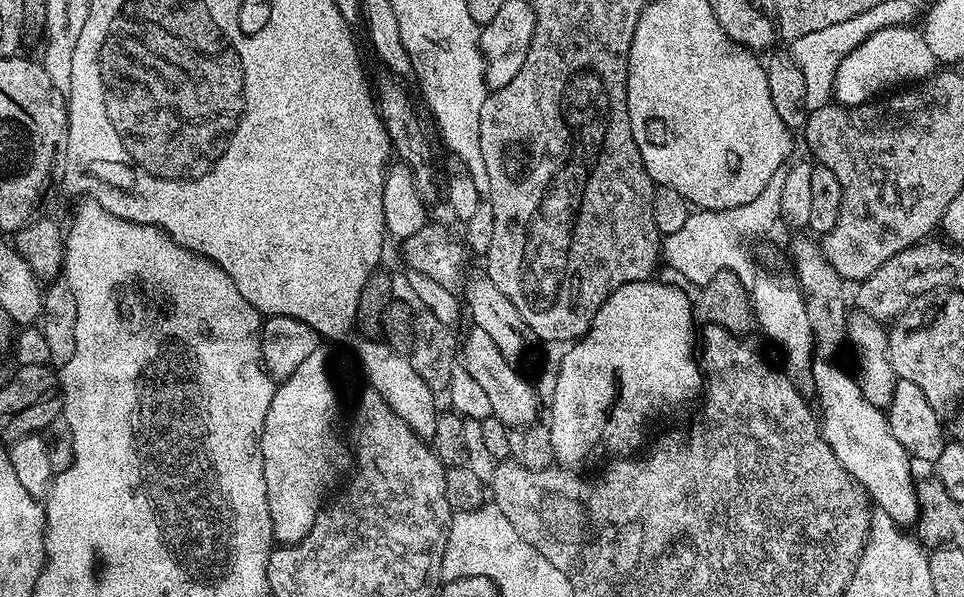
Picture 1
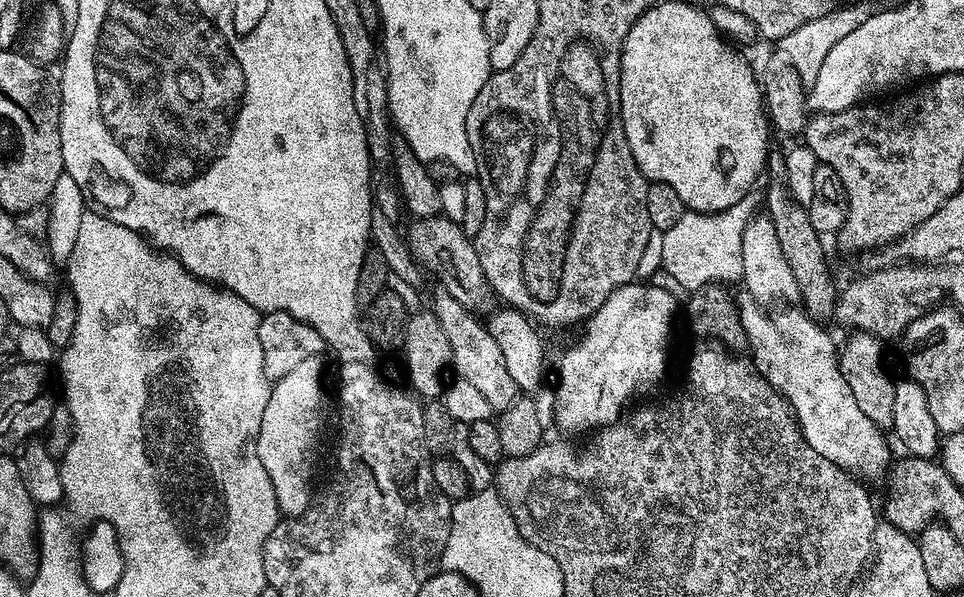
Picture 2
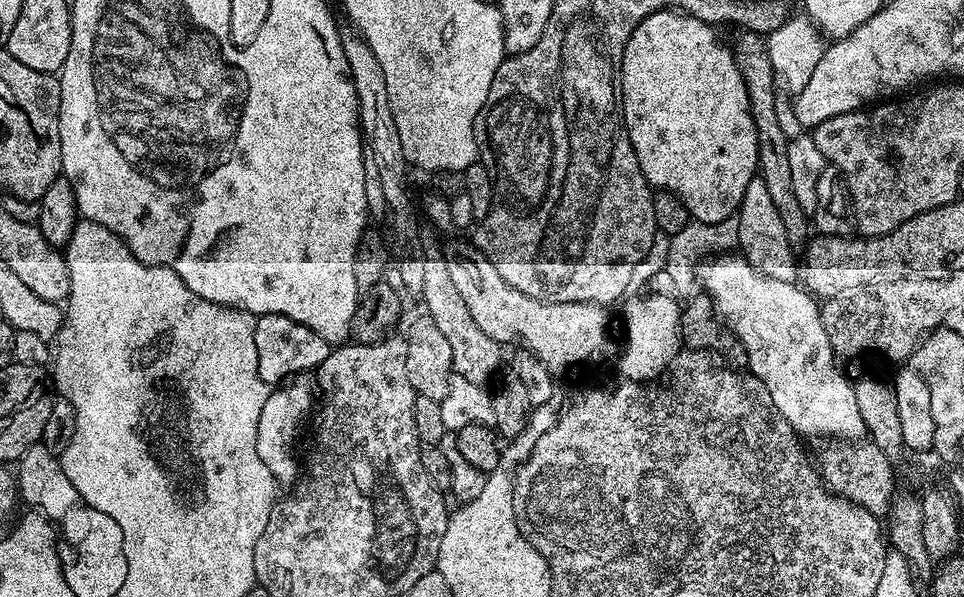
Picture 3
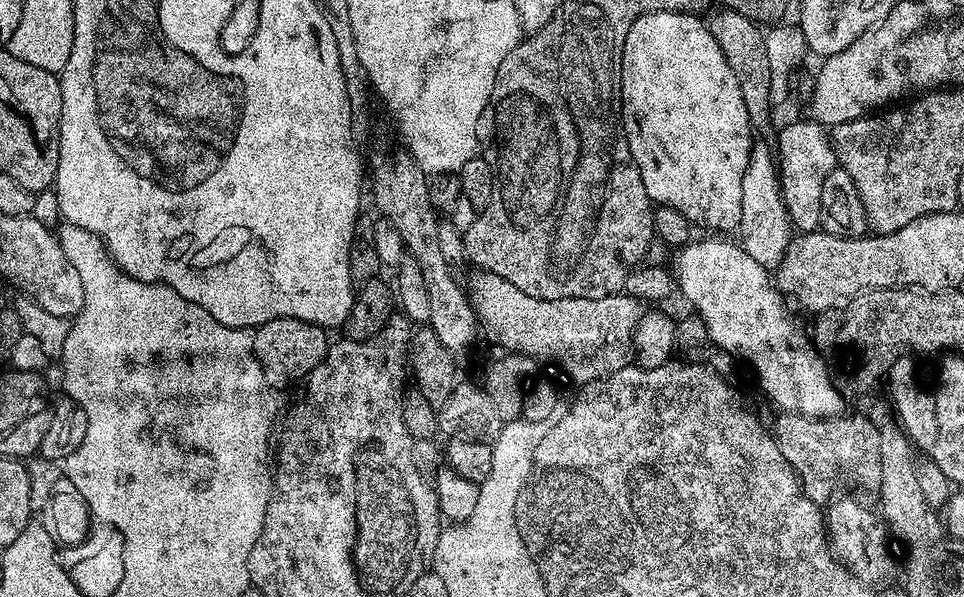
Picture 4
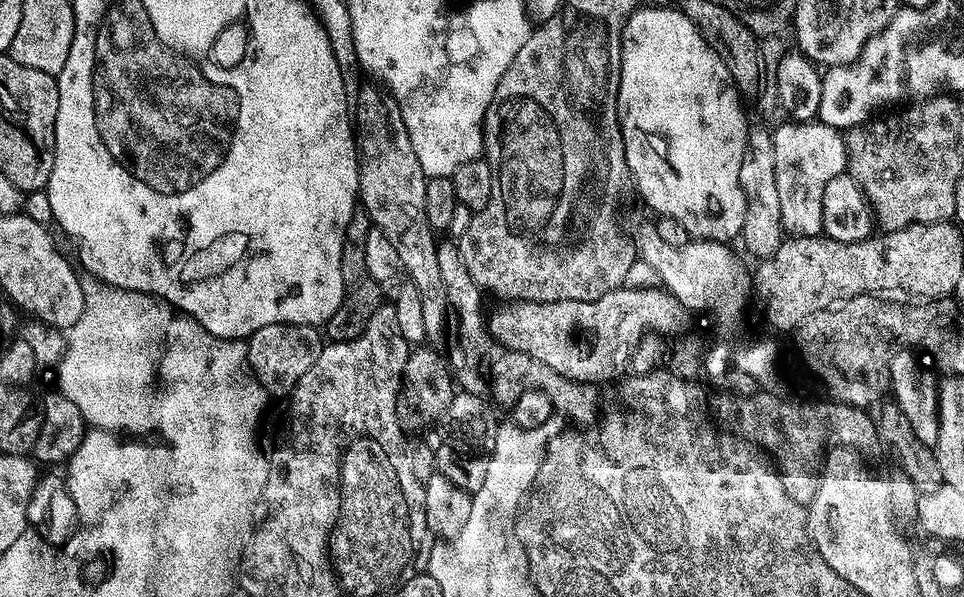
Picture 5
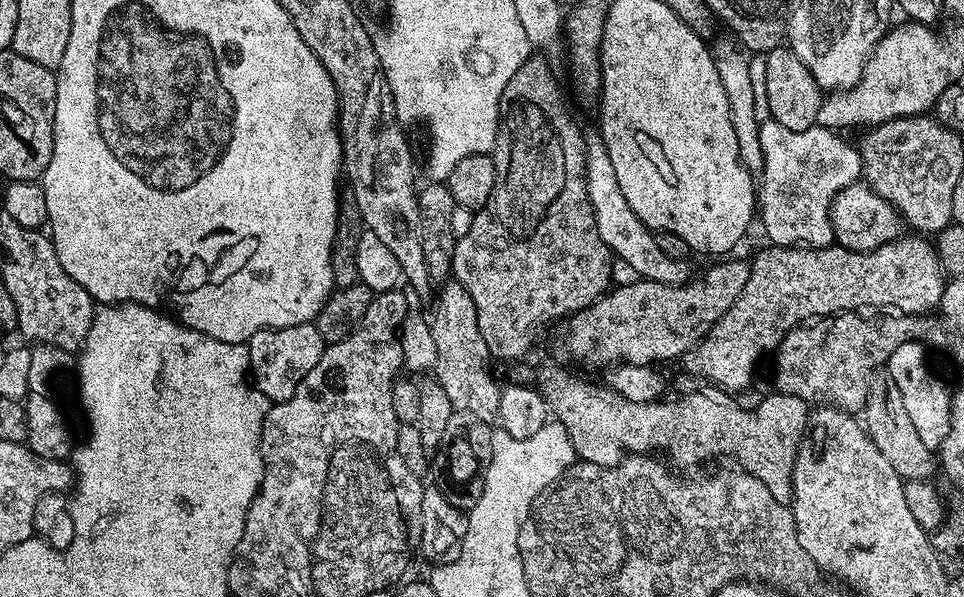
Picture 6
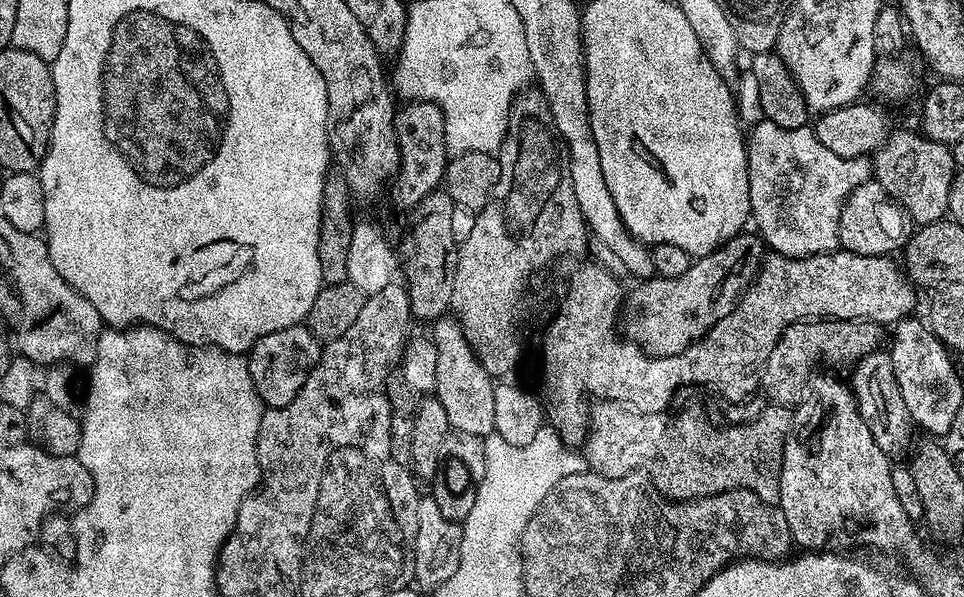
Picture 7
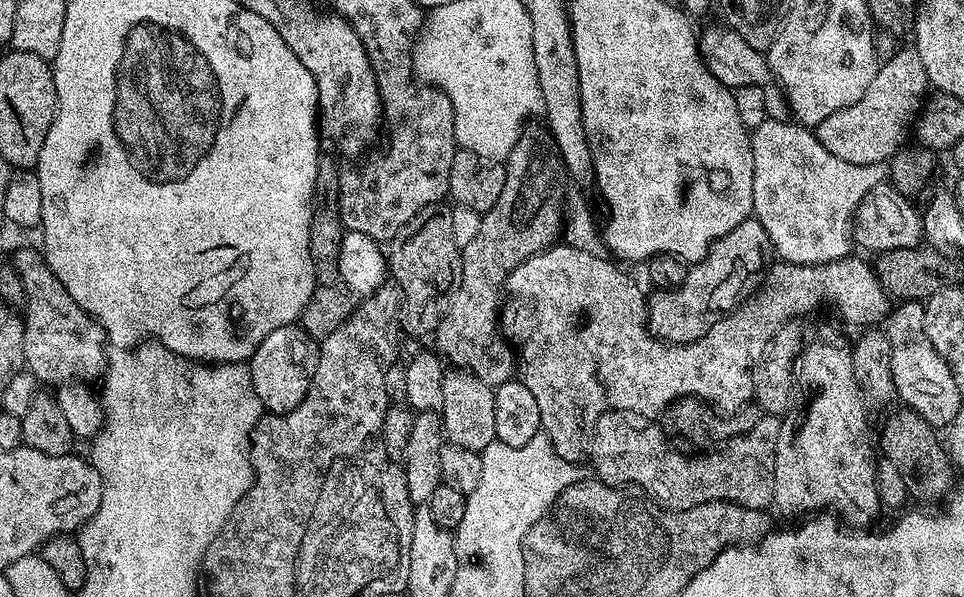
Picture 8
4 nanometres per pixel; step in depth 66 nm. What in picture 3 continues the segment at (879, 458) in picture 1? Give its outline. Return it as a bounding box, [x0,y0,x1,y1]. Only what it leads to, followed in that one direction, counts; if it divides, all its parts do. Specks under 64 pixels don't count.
[698,254,865,442]

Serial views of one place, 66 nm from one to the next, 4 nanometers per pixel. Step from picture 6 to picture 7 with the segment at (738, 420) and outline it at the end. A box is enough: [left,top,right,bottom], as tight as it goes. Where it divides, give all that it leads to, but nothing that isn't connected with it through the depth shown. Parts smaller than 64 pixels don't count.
[582,400,792,506]

